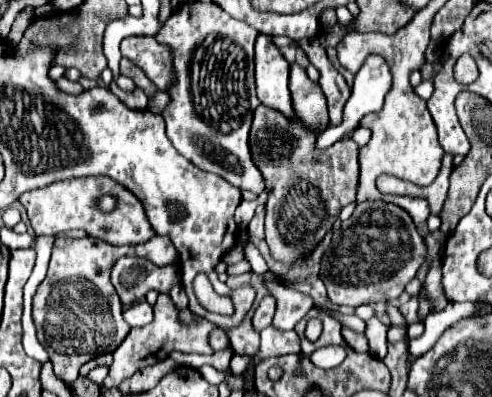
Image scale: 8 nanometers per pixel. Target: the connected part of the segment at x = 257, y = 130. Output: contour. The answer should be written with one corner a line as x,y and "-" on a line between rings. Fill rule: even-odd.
257,106
251,126
251,150
271,190
265,204
265,240
271,256
285,264
305,264
323,236
335,224
341,208
357,200
359,146
353,140
339,140
327,150
313,150
313,134
305,126
293,126
283,114

